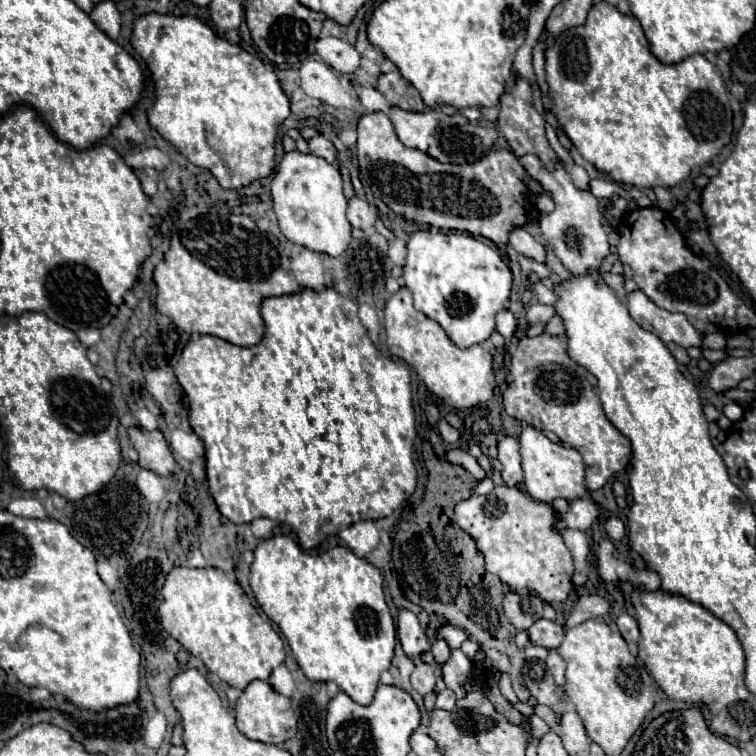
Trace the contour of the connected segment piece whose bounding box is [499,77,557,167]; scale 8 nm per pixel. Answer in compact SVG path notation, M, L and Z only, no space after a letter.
M517 77L515 87L501 97L501 113L499 113L499 129L503 137L509 141L515 155L535 153L547 167L553 167L557 161L555 151L549 147L545 137L545 123L543 117L535 111L531 103L531 86L529 81L523 77Z

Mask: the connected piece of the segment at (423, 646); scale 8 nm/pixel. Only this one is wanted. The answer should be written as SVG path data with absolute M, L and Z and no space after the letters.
M407 609L399 611L397 638L407 657L417 657L417 655L425 653L431 647L425 631L419 627L417 617Z

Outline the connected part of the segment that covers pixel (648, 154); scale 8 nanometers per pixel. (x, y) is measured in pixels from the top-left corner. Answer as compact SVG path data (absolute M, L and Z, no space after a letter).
M595 3L591 7L589 15L587 15L585 25L567 29L565 33L561 33L557 37L555 45L545 51L545 75L547 75L547 83L549 83L549 93L551 93L553 103L555 103L555 115L557 115L557 121L561 123L561 127L563 127L563 131L567 133L567 137L571 139L575 149L583 155L583 159L587 159L599 173L605 173L615 183L633 185L637 189L653 189L653 187L671 189L677 183L681 183L683 179L687 179L693 169L709 165L711 159L717 157L719 151L731 141L731 131L733 131L731 129L731 119L733 119L733 115L731 115L727 89L725 89L725 83L723 83L723 77L721 77L719 69L713 63L709 63L703 55L691 55L691 57L683 59L681 63L663 65L649 51L649 43L643 35L643 29L641 29L639 21L633 15L621 15L609 3Z

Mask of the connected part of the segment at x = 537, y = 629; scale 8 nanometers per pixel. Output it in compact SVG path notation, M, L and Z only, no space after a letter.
M539 619L527 629L527 633L529 633L531 643L541 645L545 649L557 649L565 637L565 627L559 625L557 621Z

